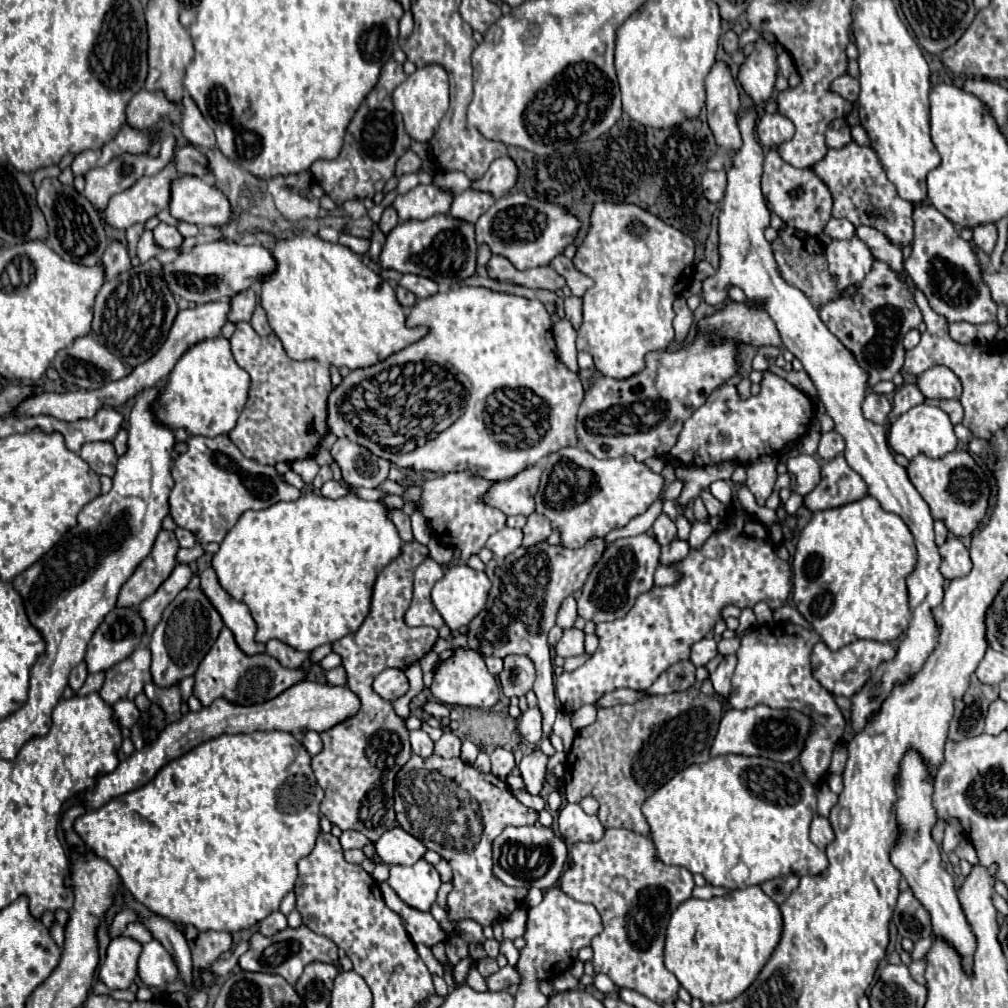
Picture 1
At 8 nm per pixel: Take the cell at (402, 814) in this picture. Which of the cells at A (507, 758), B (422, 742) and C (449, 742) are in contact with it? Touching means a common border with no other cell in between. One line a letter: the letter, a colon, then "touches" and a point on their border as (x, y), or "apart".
A: touches (496, 776)
B: touches (421, 755)
C: touches (445, 757)

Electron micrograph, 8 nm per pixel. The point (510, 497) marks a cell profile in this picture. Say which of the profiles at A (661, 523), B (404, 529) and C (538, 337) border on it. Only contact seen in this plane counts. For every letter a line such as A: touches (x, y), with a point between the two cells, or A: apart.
A: apart
B: apart
C: touches (517, 472)

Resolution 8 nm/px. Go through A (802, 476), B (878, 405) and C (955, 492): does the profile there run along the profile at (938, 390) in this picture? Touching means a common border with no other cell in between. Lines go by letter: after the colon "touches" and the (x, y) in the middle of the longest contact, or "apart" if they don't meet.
A: apart
B: apart
C: apart

